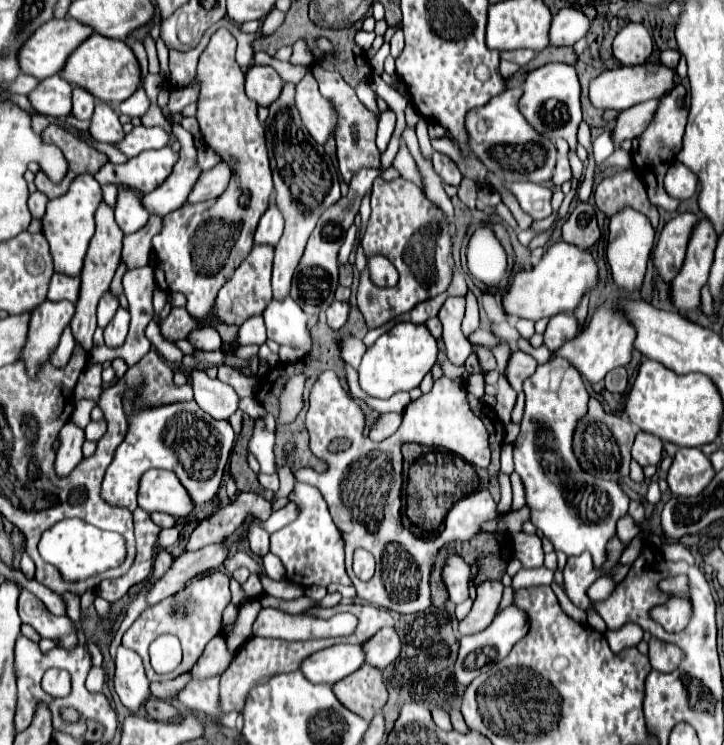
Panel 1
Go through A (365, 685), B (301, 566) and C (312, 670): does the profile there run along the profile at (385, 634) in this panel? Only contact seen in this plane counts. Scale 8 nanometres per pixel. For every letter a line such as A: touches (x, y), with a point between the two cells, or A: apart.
A: touches (374, 666)
B: apart
C: touches (364, 653)

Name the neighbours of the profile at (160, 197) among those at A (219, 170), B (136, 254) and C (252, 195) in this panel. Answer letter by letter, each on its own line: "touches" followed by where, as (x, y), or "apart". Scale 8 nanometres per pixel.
A: touches (193, 188)
B: touches (155, 214)
C: touches (175, 210)

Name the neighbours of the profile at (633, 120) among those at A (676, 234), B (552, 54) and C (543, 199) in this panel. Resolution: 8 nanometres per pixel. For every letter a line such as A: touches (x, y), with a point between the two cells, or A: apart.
A: apart
B: apart
C: apart

